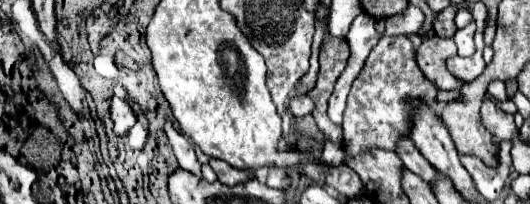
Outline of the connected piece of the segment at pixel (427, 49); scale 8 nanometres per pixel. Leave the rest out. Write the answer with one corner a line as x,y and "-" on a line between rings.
434,34
432,38
426,38
416,52
416,62
420,70
426,74
430,82
434,82
442,90
460,90
458,80
452,78
452,74
444,66
446,58
452,54
456,54
454,40
440,38
438,34

